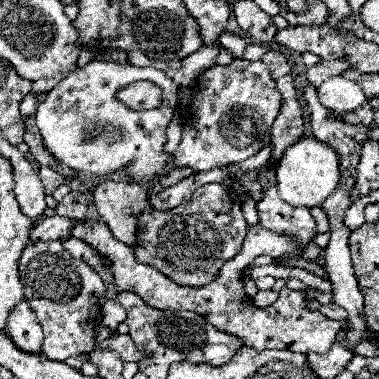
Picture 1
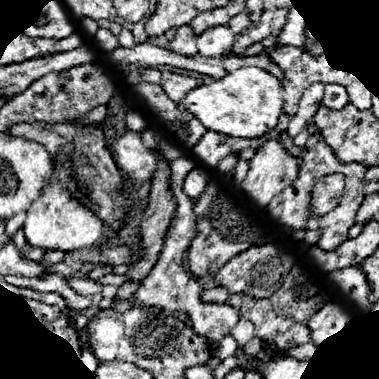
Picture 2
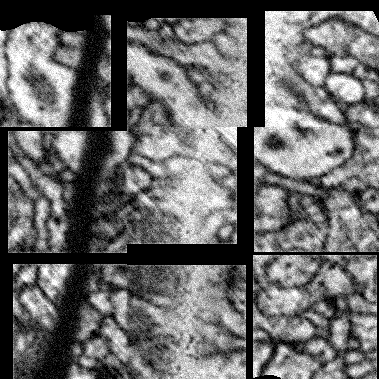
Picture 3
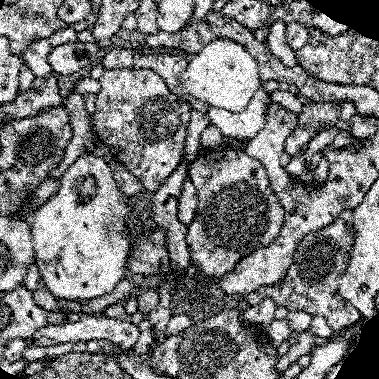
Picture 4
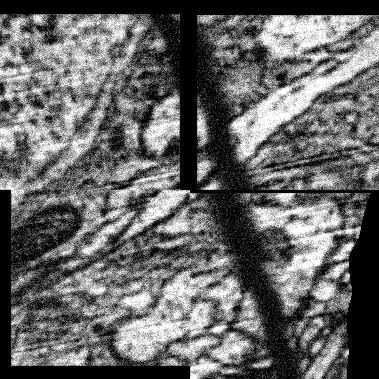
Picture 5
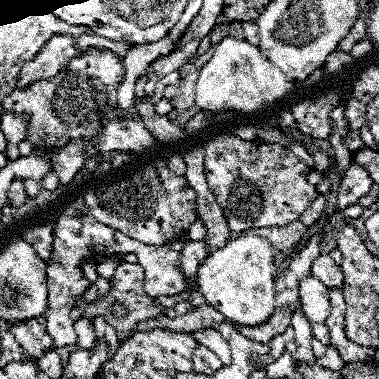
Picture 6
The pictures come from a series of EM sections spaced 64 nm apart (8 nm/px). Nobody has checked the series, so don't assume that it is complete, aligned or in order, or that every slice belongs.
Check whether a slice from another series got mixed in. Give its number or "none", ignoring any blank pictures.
5

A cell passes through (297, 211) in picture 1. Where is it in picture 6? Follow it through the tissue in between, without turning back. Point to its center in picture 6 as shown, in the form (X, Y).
(194, 254)

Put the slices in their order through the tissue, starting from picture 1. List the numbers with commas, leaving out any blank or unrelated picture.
1, 4, 6, 2, 3

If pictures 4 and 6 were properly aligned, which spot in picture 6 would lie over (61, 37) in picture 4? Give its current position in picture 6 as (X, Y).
(375, 194)

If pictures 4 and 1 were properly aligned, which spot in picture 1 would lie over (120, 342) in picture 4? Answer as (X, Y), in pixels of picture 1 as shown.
(22, 199)

